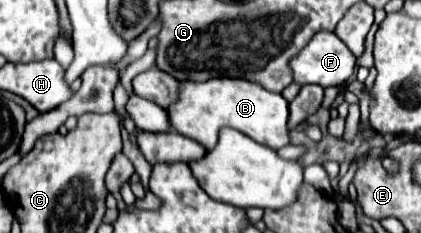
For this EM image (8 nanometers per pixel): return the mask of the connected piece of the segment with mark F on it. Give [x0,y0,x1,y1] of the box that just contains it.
[291,32,355,86]

